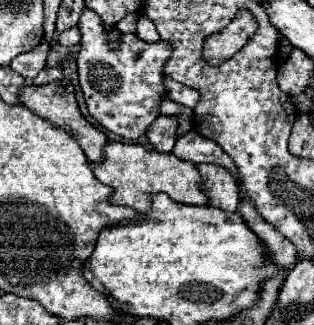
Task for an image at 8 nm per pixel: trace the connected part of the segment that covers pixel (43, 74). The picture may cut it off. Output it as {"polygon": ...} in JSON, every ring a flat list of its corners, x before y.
{"polygon":[[45,66,45,68,31,80,31,84,33,84,33,86,45,86,45,84,49,84,49,82,53,82,53,80,59,80,59,78,63,78,63,74,61,74,59,68,49,68,49,66]]}

